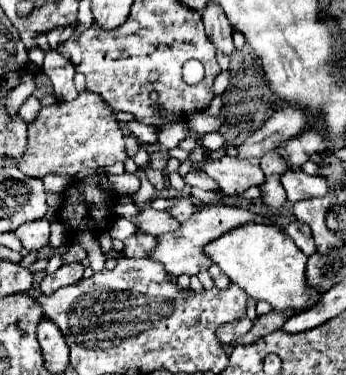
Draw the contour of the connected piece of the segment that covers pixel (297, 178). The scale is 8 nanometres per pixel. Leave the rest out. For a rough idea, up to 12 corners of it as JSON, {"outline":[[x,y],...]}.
{"outline":[[288,170],[282,176],[290,202],[322,198],[326,178]]}

